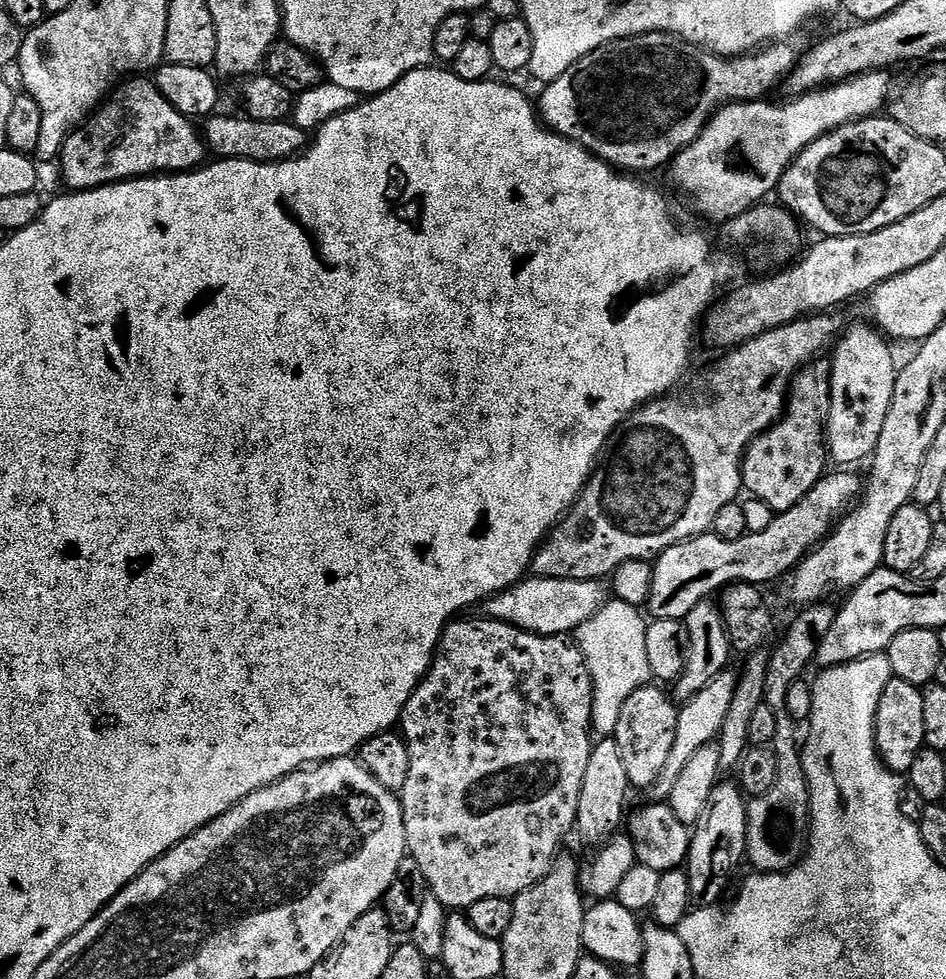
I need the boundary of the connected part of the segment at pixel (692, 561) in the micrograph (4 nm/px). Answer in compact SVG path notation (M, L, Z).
M836 470L833 476L821 476L808 497L798 502L798 506L779 513L765 533L744 534L741 540L736 541L705 534L661 552L654 560L653 589L646 605L647 615L652 620L684 622L690 610L698 606L698 602L715 597L731 585L741 583L765 586L779 576L787 577L833 531L837 521L864 492L865 481L859 480L852 472L855 471Z

